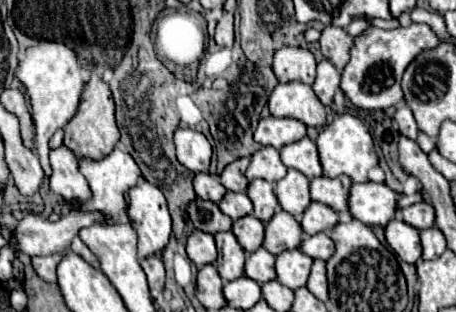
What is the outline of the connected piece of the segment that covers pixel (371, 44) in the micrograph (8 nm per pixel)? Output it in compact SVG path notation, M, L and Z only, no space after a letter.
M412 23L408 29L398 27L384 31L372 27L360 37L354 37L354 49L350 51L350 63L342 71L340 89L360 109L388 109L402 101L402 73L406 65L424 49L432 49L440 39L428 25Z

